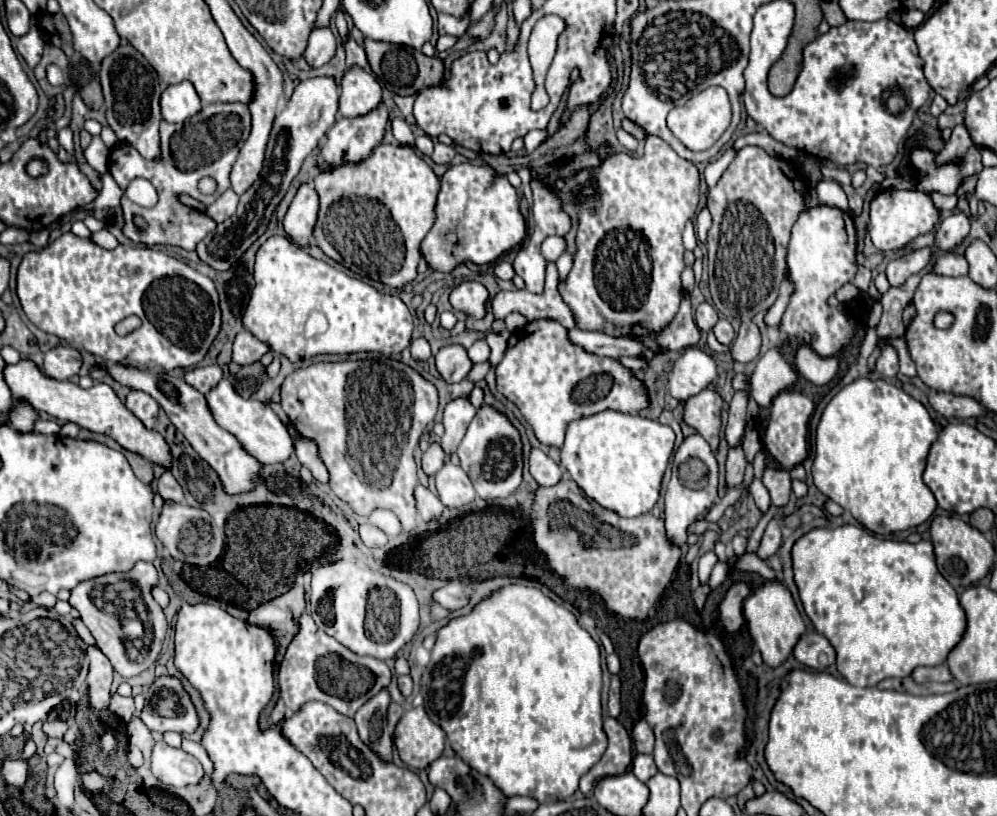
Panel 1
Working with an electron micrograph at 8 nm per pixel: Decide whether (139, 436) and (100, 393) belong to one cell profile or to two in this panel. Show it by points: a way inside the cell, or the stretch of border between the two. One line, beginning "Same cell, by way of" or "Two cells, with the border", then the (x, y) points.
Same cell, by way of (115, 421)

